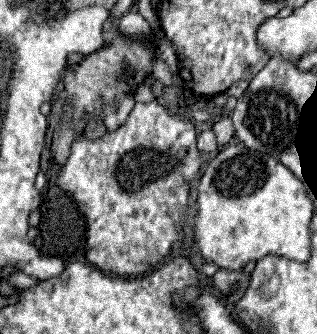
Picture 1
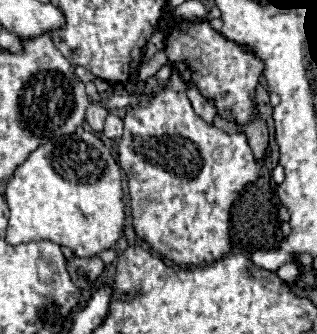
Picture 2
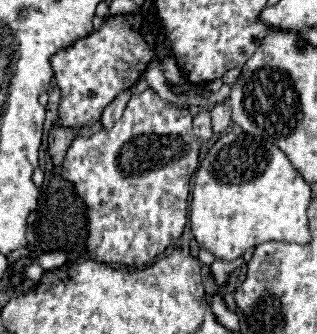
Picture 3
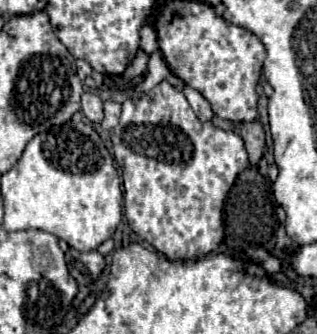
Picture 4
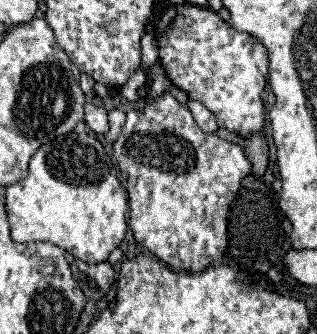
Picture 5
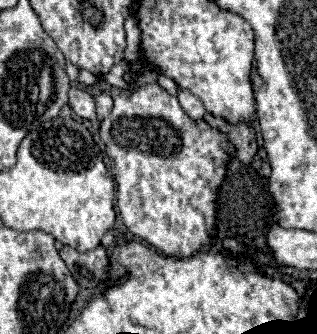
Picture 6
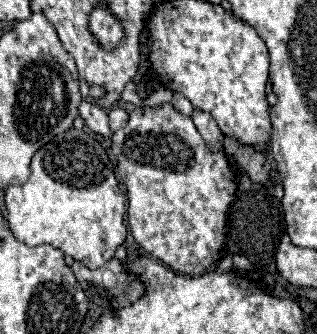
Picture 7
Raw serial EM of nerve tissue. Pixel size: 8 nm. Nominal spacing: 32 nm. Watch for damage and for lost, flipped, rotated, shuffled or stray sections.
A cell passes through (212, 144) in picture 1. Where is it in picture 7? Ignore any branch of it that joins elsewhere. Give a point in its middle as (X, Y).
(118, 118)

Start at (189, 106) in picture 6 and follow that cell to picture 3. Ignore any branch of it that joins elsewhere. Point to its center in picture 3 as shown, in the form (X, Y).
(114, 111)

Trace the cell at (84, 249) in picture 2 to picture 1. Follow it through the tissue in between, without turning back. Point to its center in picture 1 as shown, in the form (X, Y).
(249, 205)

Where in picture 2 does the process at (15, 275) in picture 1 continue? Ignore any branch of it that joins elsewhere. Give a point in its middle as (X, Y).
(289, 273)

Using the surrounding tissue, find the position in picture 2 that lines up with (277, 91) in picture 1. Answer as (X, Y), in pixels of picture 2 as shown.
(44, 75)

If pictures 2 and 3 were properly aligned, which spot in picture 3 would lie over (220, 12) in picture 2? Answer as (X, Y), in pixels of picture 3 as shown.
(96, 12)

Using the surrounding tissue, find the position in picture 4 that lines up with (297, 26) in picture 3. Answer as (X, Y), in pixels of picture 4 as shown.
(17, 14)

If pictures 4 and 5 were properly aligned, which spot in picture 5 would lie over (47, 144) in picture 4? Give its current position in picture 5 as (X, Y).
(51, 155)

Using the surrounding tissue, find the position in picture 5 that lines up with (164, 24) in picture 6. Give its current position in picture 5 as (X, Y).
(179, 40)

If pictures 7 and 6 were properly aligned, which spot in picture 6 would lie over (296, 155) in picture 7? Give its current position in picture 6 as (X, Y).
(283, 137)

